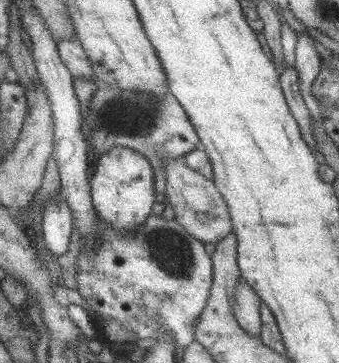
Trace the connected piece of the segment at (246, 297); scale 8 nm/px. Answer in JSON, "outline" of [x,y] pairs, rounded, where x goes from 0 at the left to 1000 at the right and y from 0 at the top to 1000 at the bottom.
{"outline":[[[711,763],[693,807],[696,873],[705,893],[752,934],[770,920],[770,884],[764,876],[764,818],[743,802],[743,791]]]}

